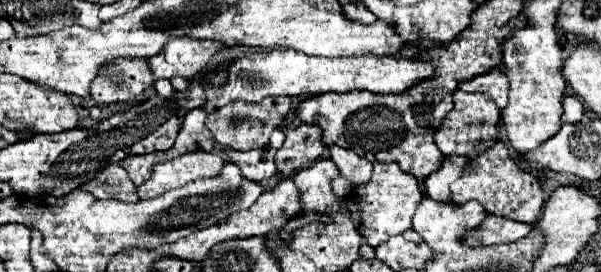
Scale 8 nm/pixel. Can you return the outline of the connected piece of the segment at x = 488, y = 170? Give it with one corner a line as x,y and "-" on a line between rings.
497,142
493,148
485,150
481,156
471,160
465,172
455,182
451,182
451,198
457,204
477,200
487,214
525,224
535,224
545,204
545,194
539,182
529,172
517,166
517,162
509,156
509,150
503,142

